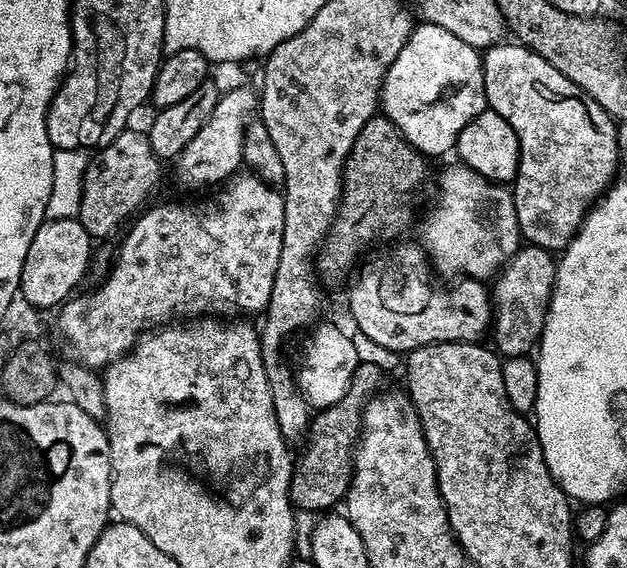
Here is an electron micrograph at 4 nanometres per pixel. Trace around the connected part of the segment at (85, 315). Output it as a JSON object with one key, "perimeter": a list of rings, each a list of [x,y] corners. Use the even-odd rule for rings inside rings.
{"perimeter":[[[238,173],[232,176],[218,191],[221,192],[217,195],[217,203],[209,203],[206,207],[184,207],[181,203],[165,203],[162,207],[150,206],[136,216],[135,222],[128,228],[128,231],[130,230],[129,236],[122,241],[121,248],[117,251],[117,260],[114,261],[109,276],[94,291],[89,291],[86,295],[74,294],[60,308],[59,314],[61,316],[57,319],[57,327],[61,330],[66,345],[73,350],[71,355],[74,360],[85,367],[104,369],[115,360],[129,354],[142,334],[150,329],[169,325],[174,321],[184,320],[186,317],[205,317],[210,313],[225,313],[221,311],[233,311],[229,313],[240,313],[245,317],[253,317],[249,315],[255,314],[256,311],[257,314],[264,312],[271,301],[271,285],[275,281],[275,269],[279,269],[279,253],[283,249],[285,196],[276,186],[263,182],[258,175],[252,173]]]}

